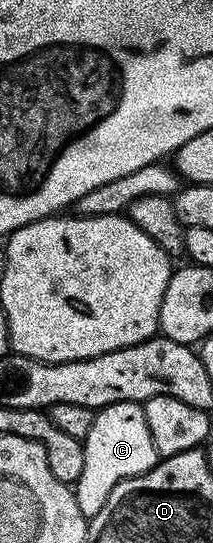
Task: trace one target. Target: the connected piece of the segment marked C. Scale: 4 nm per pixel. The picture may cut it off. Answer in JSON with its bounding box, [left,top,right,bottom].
[73,402,160,516]

